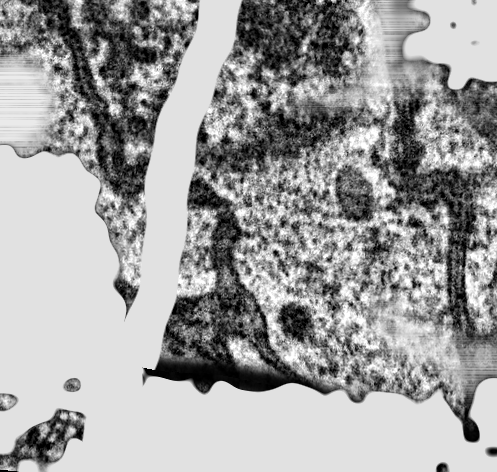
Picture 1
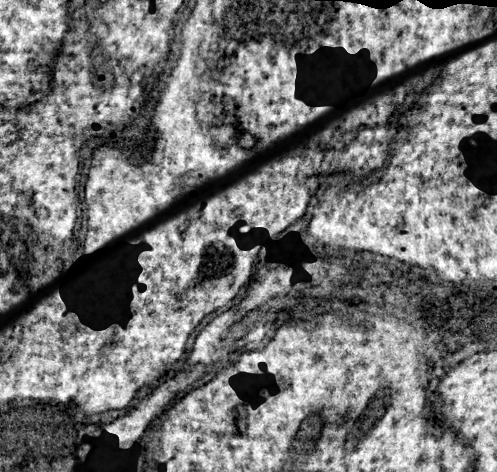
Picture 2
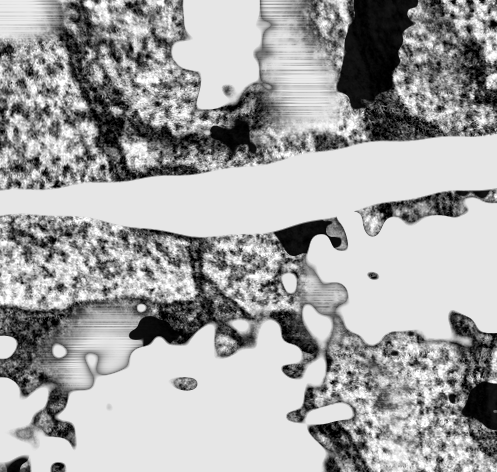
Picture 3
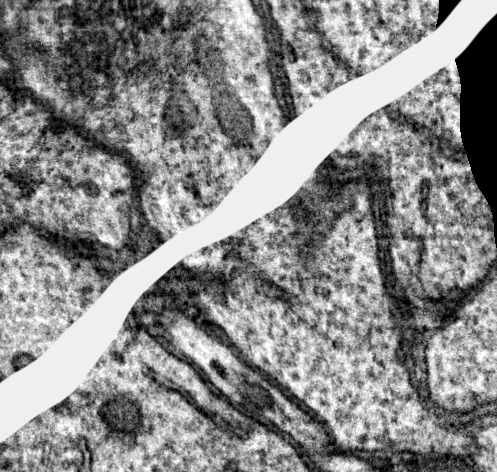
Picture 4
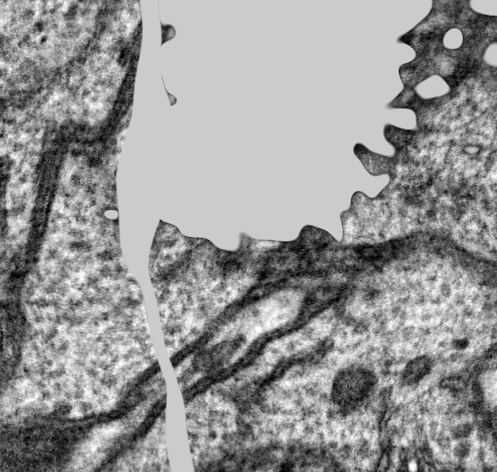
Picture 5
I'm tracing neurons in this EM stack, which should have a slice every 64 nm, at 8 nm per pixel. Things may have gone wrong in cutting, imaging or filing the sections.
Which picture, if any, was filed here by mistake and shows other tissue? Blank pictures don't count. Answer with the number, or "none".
none

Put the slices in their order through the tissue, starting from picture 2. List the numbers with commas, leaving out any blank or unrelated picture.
2, 3, 1, 5, 4

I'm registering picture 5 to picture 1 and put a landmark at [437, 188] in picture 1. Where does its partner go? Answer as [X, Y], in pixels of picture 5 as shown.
[80, 128]

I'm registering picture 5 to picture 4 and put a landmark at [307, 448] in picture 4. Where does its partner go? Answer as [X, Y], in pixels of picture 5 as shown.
[148, 408]

